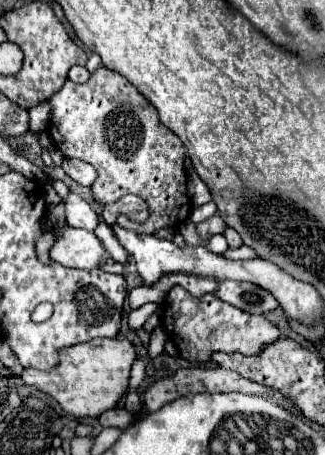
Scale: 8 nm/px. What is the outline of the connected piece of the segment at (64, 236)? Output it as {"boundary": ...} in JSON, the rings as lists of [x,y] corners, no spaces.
{"boundary":[[[69,225],[55,227],[55,243],[49,257],[73,269],[99,269],[99,261],[107,253],[103,243],[91,231],[73,229]]]}

